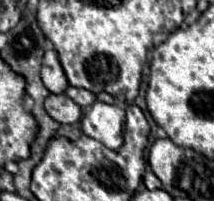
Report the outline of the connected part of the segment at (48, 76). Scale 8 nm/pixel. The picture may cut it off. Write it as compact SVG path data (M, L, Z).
M47 50L43 56L43 68L41 68L41 78L45 88L51 94L63 94L63 90L67 90L69 82L67 76L59 64L59 58L55 54L55 50Z

